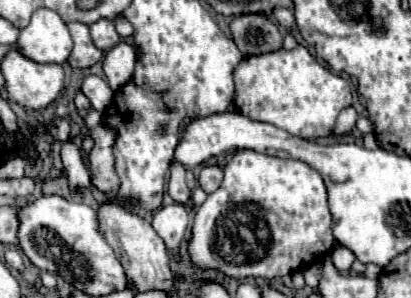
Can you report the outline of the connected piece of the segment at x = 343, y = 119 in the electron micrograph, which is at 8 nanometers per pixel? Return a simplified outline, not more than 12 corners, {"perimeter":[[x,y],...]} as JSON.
{"perimeter":[[347,107],[339,113],[333,135],[349,133],[355,127],[357,111]]}

